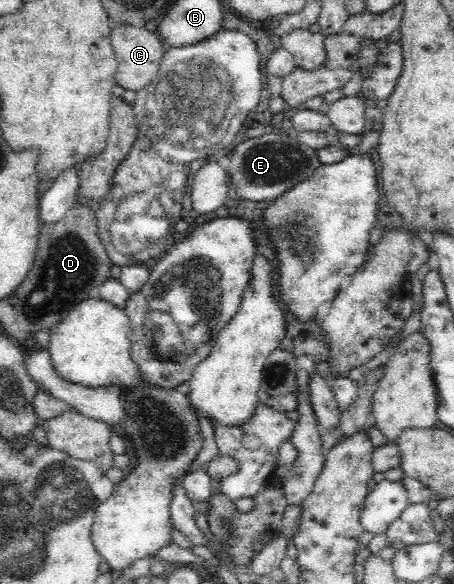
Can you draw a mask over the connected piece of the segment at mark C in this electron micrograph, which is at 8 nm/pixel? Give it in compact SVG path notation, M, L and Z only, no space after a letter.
M130 24L115 26L111 29L110 44L116 61L115 83L123 89L138 92L151 83L160 66L161 58L167 48L157 35L144 27Z

